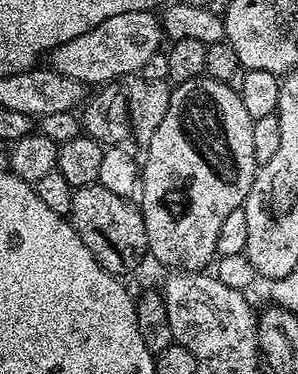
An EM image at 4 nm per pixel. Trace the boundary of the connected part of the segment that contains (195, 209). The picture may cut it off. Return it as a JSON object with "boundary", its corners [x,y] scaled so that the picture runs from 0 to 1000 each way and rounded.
{"boundary":[[[671,203],[621,217],[597,217],[577,233],[560,278],[560,310],[547,310],[534,342],[520,342],[520,364],[507,364],[493,398],[480,412],[480,441],[473,447],[473,513],[466,521],[466,559],[487,591],[487,618],[500,644],[497,676],[517,679],[534,698],[567,717],[604,717],[621,727],[674,727],[688,711],[732,687],[728,644],[735,642],[735,607],[748,602],[748,586],[768,570],[812,559],[822,548],[829,513],[842,513],[842,492],[862,468],[862,430],[856,428],[856,382],[846,380],[849,332],[856,318],[829,310],[829,289],[815,289],[815,267],[805,249],[779,243],[762,219],[738,219],[698,203]]]}

